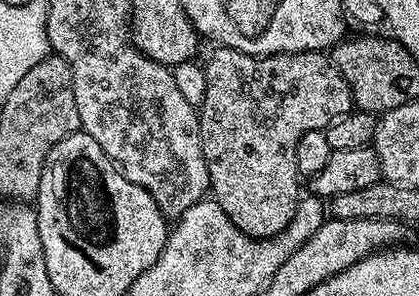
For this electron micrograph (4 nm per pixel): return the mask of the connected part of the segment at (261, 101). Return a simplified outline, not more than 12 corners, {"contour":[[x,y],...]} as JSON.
{"contour":[[319,51],[205,61],[209,193],[245,235],[301,200],[297,143],[352,112]]}

